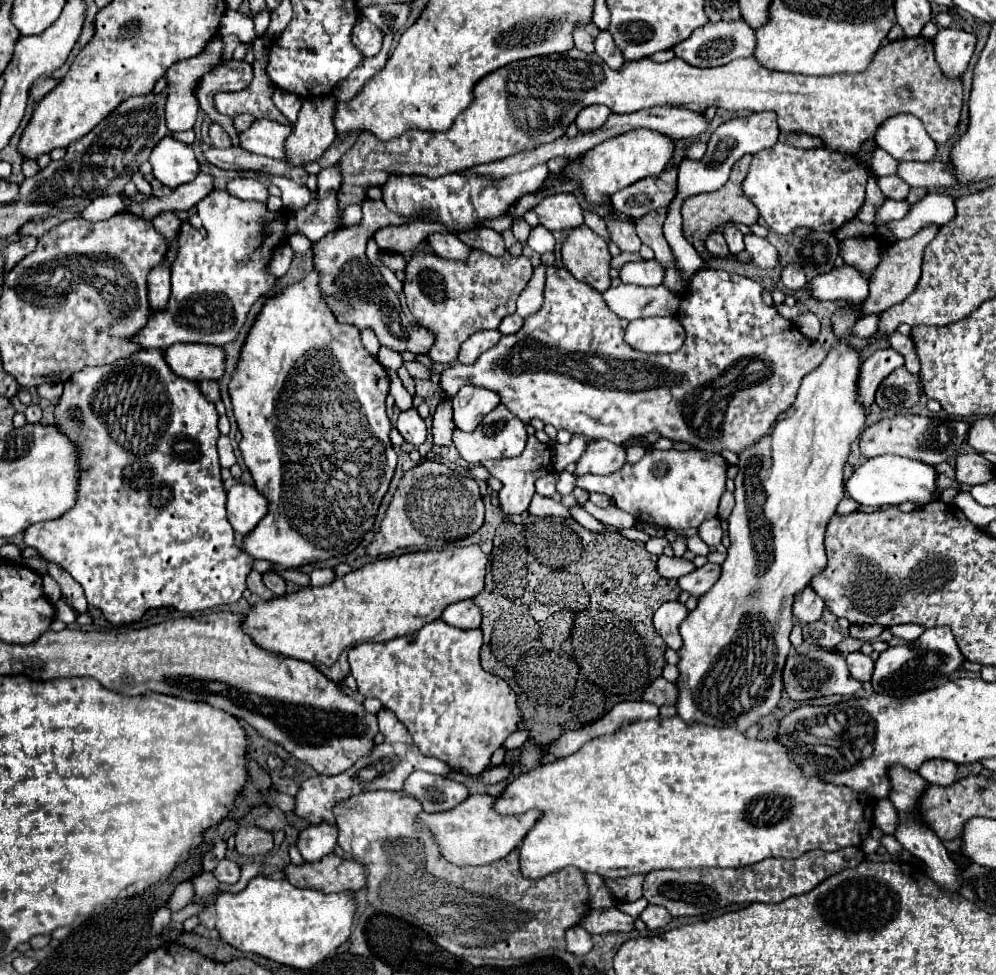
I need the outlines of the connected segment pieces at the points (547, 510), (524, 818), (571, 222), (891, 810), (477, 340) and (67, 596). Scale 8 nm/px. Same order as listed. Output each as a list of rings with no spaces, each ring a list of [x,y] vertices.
[[[536,494],[528,506],[528,514],[532,516],[570,516],[568,508],[560,502],[554,502],[552,498],[544,498],[540,494]]]
[[[470,794],[460,806],[442,814],[420,814],[420,820],[430,828],[448,862],[456,866],[490,864],[516,850],[528,834],[528,830],[532,830],[532,826],[542,816],[540,810],[528,810],[518,816],[502,816],[494,810],[494,802],[494,796]]]
[[[556,194],[544,198],[544,202],[536,206],[536,214],[540,218],[540,224],[550,232],[582,226],[582,208],[574,194]]]
[[[888,798],[878,800],[878,806],[874,810],[874,824],[884,834],[894,834],[894,830],[898,826],[898,814],[896,814],[896,808],[892,806],[892,802]]]
[[[480,330],[476,334],[472,334],[464,346],[460,348],[460,356],[458,356],[458,362],[462,364],[472,364],[476,362],[476,358],[480,354],[484,354],[488,348],[496,346],[496,342],[500,340],[500,332],[498,330]]]
[[[48,562],[48,574],[58,582],[60,590],[62,590],[62,596],[64,600],[78,612],[78,614],[84,614],[88,604],[86,604],[86,598],[84,598],[84,590],[80,590],[80,584],[66,572],[62,570],[60,566]]]

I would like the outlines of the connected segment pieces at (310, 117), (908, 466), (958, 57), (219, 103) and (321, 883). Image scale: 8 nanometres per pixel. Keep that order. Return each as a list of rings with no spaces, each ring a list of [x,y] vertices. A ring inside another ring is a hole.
[[[334,94],[304,100],[294,126],[294,134],[290,134],[286,142],[288,162],[292,166],[300,168],[306,162],[314,162],[334,142],[336,102],[338,100]]]
[[[876,456],[860,464],[850,478],[844,482],[844,494],[852,500],[856,500],[860,506],[896,506],[906,500],[916,500],[922,506],[926,502],[932,502],[932,492],[936,490],[936,468],[902,458],[902,456]]]
[[[940,28],[934,38],[936,62],[940,64],[946,78],[960,80],[968,68],[976,46],[974,34],[958,28]]]
[[[262,37],[256,39],[253,44],[254,78],[248,88],[238,92],[220,92],[214,98],[214,106],[220,114],[224,116],[238,116],[238,114],[252,114],[254,118],[270,118],[270,120],[278,120],[284,122],[284,116],[276,110],[274,102],[272,102],[272,90],[274,86],[270,84],[268,76],[266,76],[266,65],[268,61],[269,45],[273,40]]]
[[[328,854],[320,862],[304,862],[300,866],[288,864],[284,868],[286,880],[298,888],[314,888],[320,892],[356,892],[366,886],[366,870],[354,860],[338,854]]]

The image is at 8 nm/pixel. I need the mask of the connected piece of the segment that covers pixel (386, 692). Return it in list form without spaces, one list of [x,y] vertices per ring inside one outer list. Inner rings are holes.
[[[434,620],[418,632],[388,642],[362,642],[348,652],[352,676],[358,682],[358,692],[366,698],[378,698],[384,708],[392,710],[398,720],[408,728],[416,746],[426,756],[436,756],[450,766],[466,772],[480,774],[490,766],[492,754],[504,740],[518,730],[522,714],[516,704],[514,690],[498,676],[486,672],[480,664],[480,648],[484,644],[482,630],[460,630],[444,620]]]

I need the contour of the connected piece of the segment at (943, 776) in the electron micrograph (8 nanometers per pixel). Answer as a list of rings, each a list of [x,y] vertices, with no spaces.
[[[932,760],[932,762],[924,762],[924,766],[920,766],[918,774],[928,782],[928,784],[940,784],[940,786],[950,786],[956,778],[956,764],[954,762],[940,762],[940,760]]]

